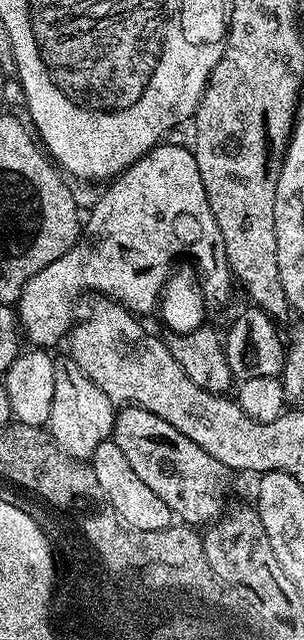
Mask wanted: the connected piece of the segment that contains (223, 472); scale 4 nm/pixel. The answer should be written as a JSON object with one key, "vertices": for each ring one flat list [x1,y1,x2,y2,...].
{"vertices":[[124,406,116,413,110,439,116,443,118,450,122,450,126,462,130,462,130,467,134,469,134,474,138,474,138,478,142,478,142,482,146,482,146,486,150,486,150,490,154,490,154,494,158,494,158,498,166,502,166,506,177,521,193,528,200,528,212,524,224,515,226,511,224,495,228,492,230,469,222,462,218,462,218,458,206,454,206,450,202,450,198,442,174,430,170,422,162,422,162,418,158,418,158,414,150,414,150,410]]}

